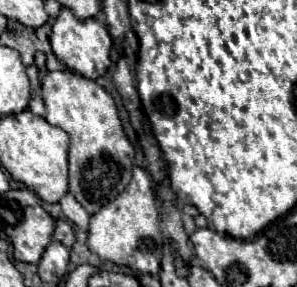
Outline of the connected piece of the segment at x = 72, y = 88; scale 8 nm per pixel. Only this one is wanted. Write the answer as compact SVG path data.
M47 72L41 82L45 100L45 120L63 128L69 138L69 192L89 212L95 214L113 202L129 184L135 148L125 136L115 100L95 80L75 72Z

